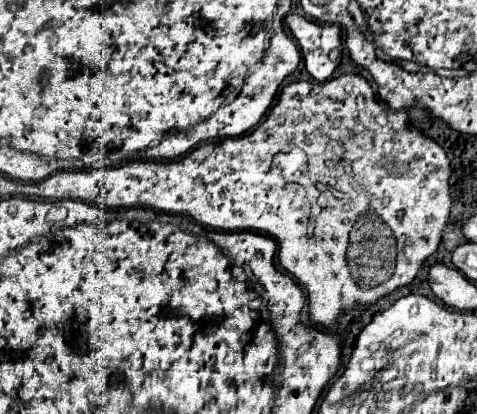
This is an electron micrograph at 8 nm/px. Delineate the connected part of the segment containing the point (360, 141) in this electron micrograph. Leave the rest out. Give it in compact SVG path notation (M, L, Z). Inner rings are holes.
M343 74L339 77L332 78L330 81L319 83L316 81L298 81L298 83L290 83L288 87L284 87L276 101L276 105L270 109L268 117L264 119L264 123L260 123L260 127L256 127L252 133L242 135L238 139L222 139L222 141L214 141L214 143L204 143L198 149L186 153L182 159L178 161L132 161L132 163L124 163L120 167L106 167L106 169L92 169L92 171L60 171L54 173L52 177L44 179L42 183L34 183L34 197L42 197L42 199L73 199L86 203L104 203L108 207L154 207L160 211L168 211L168 213L190 213L190 217L194 221L198 221L200 225L212 227L212 229L224 229L224 231L234 231L234 229L254 229L254 231L262 231L264 235L270 235L276 239L276 243L280 245L278 251L278 259L280 265L292 275L296 277L306 289L308 289L308 299L310 299L310 319L314 323L320 323L324 327L332 327L334 321L340 317L340 313L348 307L360 307L366 309L368 305L376 303L380 297L392 293L398 287L408 285L416 273L420 271L422 263L426 257L430 257L438 245L440 245L440 235L442 229L448 223L450 217L450 161L444 153L444 149L432 141L430 137L424 137L418 129L410 129L408 123L408 115L404 111L392 111L392 109L384 109L384 105L380 101L376 101L370 83L364 79L361 74ZM288 145L296 145L300 147L306 157L308 157L308 179L310 183L320 191L318 199L316 199L316 219L315 227L310 231L308 227L308 218L311 213L311 205L306 198L306 189L300 183L289 183L282 177L282 171L278 167L272 167L272 159L284 151L284 147ZM368 209L374 209L374 219L372 217L360 217L360 213L368 213Z

